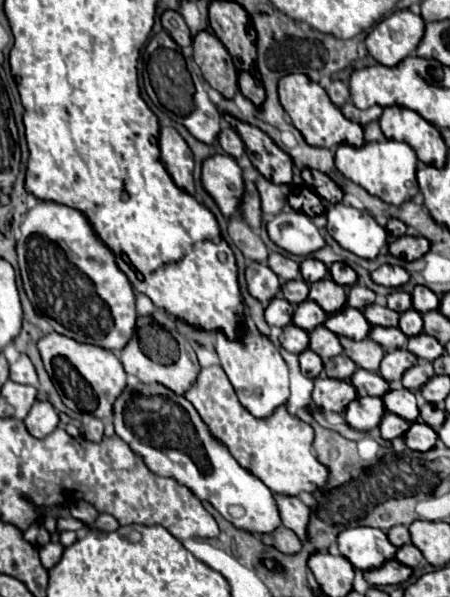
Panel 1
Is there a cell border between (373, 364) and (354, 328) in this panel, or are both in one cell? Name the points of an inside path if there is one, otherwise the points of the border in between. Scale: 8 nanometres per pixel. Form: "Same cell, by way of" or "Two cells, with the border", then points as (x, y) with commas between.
Two cells, with the border (339, 337), (346, 336), (347, 338), (358, 341), (369, 337)

